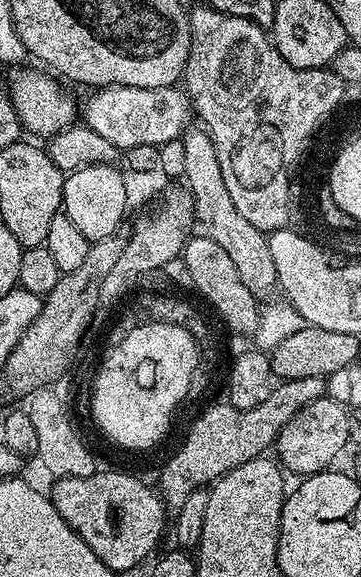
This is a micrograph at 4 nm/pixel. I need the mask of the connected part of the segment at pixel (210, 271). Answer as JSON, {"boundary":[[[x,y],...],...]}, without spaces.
{"boundary":[[[190,237],[183,249],[185,270],[193,281],[193,286],[213,305],[213,310],[237,334],[252,335],[257,329],[259,315],[259,301],[251,294],[250,289],[243,284],[239,273],[235,270],[235,263],[227,256],[222,246],[214,240]]]}

